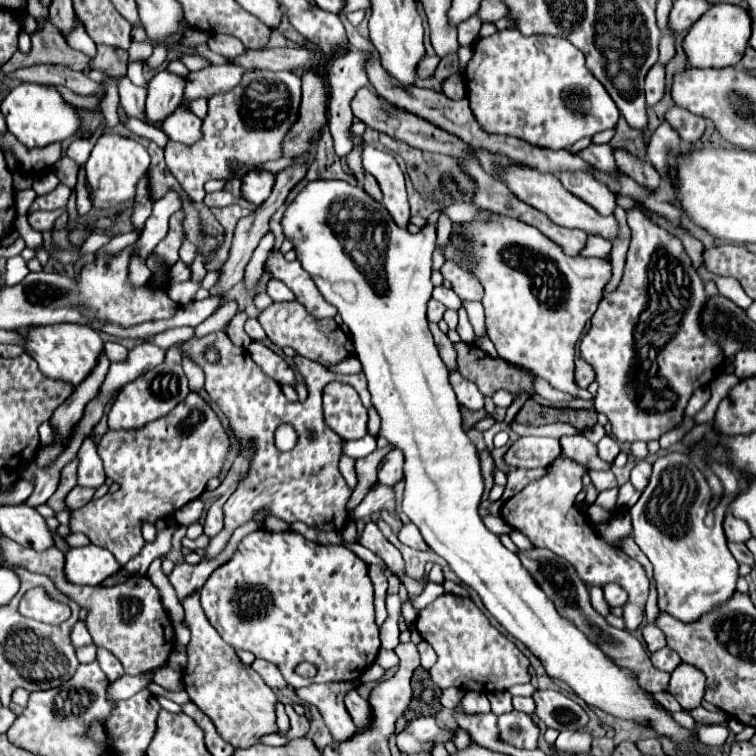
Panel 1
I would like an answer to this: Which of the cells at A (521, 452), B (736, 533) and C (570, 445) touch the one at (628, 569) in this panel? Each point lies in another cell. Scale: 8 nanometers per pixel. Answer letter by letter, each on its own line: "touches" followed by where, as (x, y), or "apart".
A: touches (554, 461)
B: apart
C: touches (575, 461)

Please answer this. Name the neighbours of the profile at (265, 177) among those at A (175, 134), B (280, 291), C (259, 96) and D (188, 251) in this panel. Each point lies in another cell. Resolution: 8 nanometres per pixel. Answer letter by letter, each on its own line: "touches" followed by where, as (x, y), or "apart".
A: apart
B: apart
C: touches (248, 172)
D: apart

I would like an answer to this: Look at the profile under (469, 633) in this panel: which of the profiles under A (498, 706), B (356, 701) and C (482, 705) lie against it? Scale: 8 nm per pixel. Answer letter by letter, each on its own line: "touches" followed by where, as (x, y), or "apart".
A: touches (497, 691)
B: apart
C: touches (476, 691)

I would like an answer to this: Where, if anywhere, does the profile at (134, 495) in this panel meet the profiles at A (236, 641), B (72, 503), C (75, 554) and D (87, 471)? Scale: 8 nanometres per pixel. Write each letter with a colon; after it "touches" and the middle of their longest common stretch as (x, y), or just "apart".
A: apart
B: touches (80, 507)
C: touches (110, 551)
D: touches (101, 460)

